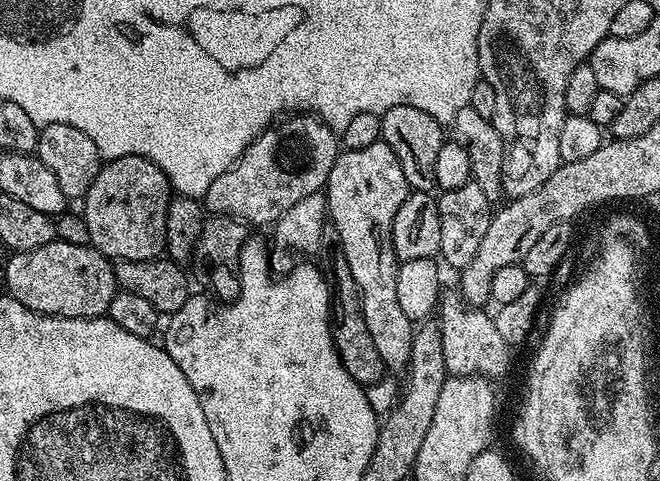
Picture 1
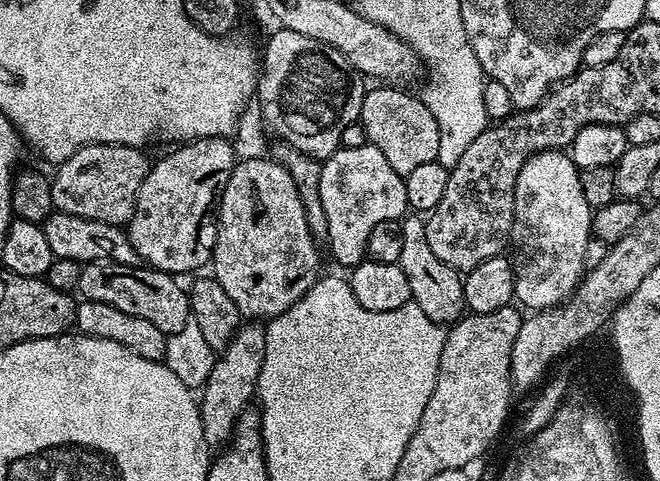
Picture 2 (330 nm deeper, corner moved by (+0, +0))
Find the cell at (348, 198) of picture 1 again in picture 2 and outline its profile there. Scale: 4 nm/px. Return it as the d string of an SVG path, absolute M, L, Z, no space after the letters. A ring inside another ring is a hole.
M366 143L353 148L337 148L336 153L320 166L320 193L322 194L322 210L326 210L326 226L328 227L327 247L332 247L332 256L345 270L351 270L365 259L368 251L370 230L378 226L378 222L400 220L409 211L406 202L406 186L404 177L398 175L394 166L386 162L382 150L378 146Z

